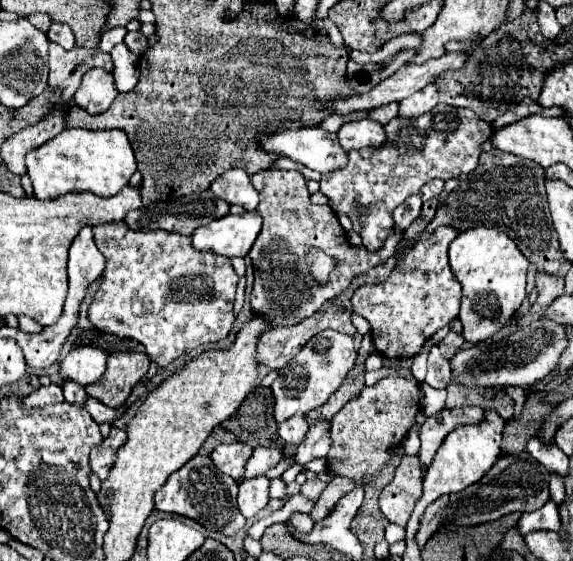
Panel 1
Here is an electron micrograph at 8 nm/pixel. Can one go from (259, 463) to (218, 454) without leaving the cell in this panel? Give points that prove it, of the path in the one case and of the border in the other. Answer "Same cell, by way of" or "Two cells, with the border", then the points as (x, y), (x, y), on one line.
Two cells, with the border (243, 480), (243, 477), (245, 476), (245, 467), (247, 461), (249, 461), (249, 459), (251, 458), (253, 448)

